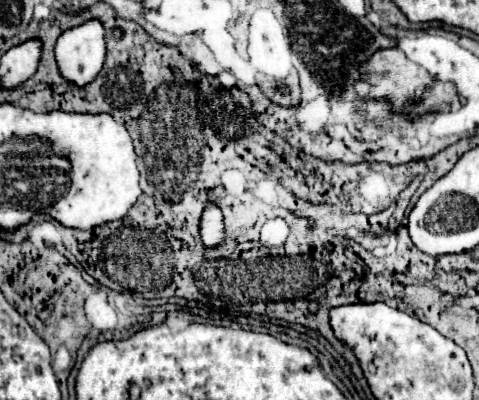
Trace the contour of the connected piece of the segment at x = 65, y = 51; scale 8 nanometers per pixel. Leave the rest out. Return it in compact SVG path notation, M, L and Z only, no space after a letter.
M96 18L64 30L56 42L56 62L60 72L78 86L86 86L98 76L104 56L104 24Z

